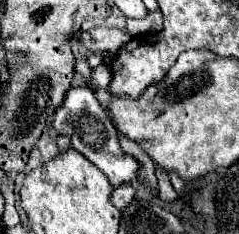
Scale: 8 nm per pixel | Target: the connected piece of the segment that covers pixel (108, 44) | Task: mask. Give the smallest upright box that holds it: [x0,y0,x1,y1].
[77,27,131,53]

